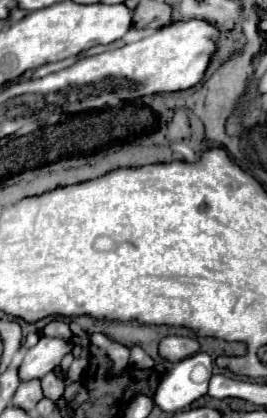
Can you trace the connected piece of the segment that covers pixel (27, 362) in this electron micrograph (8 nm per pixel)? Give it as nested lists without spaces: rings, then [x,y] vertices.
[[[87,333],[83,335],[71,335],[67,339],[63,337],[45,337],[41,335],[39,343],[29,349],[29,353],[23,357],[19,365],[19,377],[21,381],[27,379],[41,379],[49,371],[53,371],[65,355],[73,351],[73,347],[87,347],[91,343],[91,337]]]

